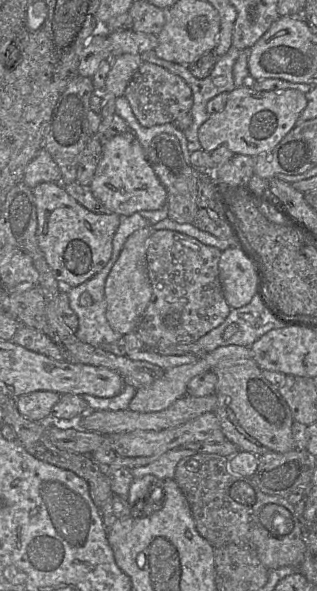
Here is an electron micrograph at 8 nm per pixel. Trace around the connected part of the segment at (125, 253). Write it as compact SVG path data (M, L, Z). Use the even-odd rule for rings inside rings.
M148 225L129 235L105 281L106 318L111 328L122 335L135 331L152 295L146 257L147 241L151 234Z

